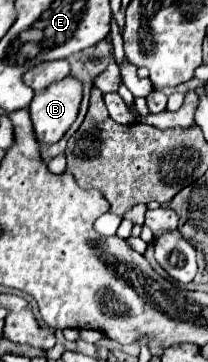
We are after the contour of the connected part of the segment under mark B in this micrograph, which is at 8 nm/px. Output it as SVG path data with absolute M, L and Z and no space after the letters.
M64 77L34 95L30 103L30 117L38 143L52 145L60 141L60 137L76 121L80 101L82 81L76 77Z

